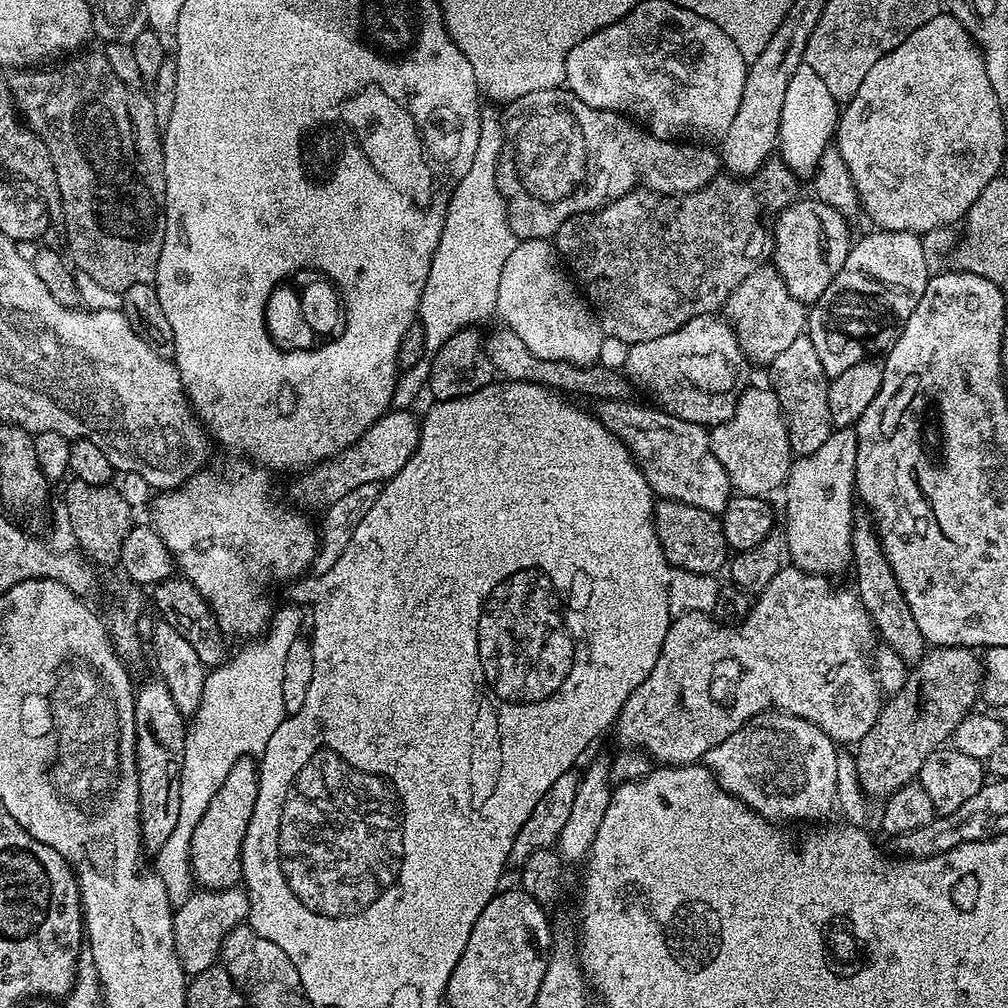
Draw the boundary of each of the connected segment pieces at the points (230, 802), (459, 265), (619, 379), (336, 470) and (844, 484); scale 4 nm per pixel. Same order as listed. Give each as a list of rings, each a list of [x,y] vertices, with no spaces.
[[[244,757],[231,767],[226,781],[217,790],[210,806],[195,827],[191,836],[191,868],[193,881],[203,889],[212,891],[230,888],[241,879],[240,854],[244,844],[246,827],[253,816],[254,803],[257,802],[259,765],[253,757]]]
[[[481,107],[478,150],[474,150],[474,162],[470,162],[466,178],[458,182],[444,212],[438,250],[434,250],[434,262],[430,262],[426,290],[422,290],[418,324],[424,327],[424,348],[428,354],[437,352],[462,329],[480,326],[483,320],[496,316],[498,278],[504,276],[502,266],[506,266],[506,258],[510,258],[510,250],[518,242],[508,225],[508,211],[496,184],[504,126],[501,113],[492,108],[495,107]]]
[[[499,327],[491,335],[485,337],[484,349],[487,357],[493,366],[495,373],[502,374],[503,379],[512,381],[530,381],[532,384],[543,384],[553,390],[561,390],[565,393],[582,394],[592,396],[594,400],[609,399],[629,399],[632,390],[628,378],[612,368],[602,366],[597,362],[588,365],[572,364],[568,362],[558,362],[557,359],[542,359],[531,354],[530,350],[523,345],[522,338],[514,334],[509,328]]]
[[[389,410],[385,412],[378,422],[354,446],[350,446],[339,456],[333,456],[330,460],[324,460],[321,464],[313,464],[311,468],[303,473],[304,476],[292,488],[292,496],[305,509],[317,508],[323,510],[329,508],[338,498],[350,494],[358,486],[366,486],[366,482],[374,482],[383,485],[414,454],[414,450],[420,441],[421,421],[412,417],[413,413],[408,410]]]
[[[855,427],[836,428],[830,438],[822,444],[821,449],[814,450],[814,454],[809,456],[801,456],[793,459],[792,469],[788,471],[788,479],[783,485],[784,500],[788,505],[784,508],[784,521],[782,527],[785,530],[786,537],[789,539],[789,554],[791,563],[797,568],[801,568],[804,572],[813,572],[815,576],[827,576],[836,578],[839,572],[849,571],[852,562],[852,517],[854,509],[852,509],[852,500],[854,504],[854,493],[856,491],[856,459],[858,458],[858,438],[856,437]]]

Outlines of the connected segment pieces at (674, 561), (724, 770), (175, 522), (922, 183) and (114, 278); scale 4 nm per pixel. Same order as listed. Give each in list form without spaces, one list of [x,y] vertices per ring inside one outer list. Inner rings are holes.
[[[660,498],[654,504],[654,519],[658,542],[673,569],[681,568],[710,576],[719,573],[719,568],[723,569],[729,563],[730,549],[717,513],[698,510],[698,506],[686,506],[677,500]]]
[[[775,710],[761,712],[753,720],[748,720],[737,732],[730,734],[730,738],[726,738],[726,742],[714,746],[714,750],[710,750],[705,754],[703,763],[712,769],[712,773],[716,776],[720,787],[726,789],[732,796],[735,796],[745,808],[752,808],[758,815],[765,816],[766,819],[773,822],[785,822],[784,820],[820,820],[831,808],[833,810],[834,805],[837,803],[838,745],[836,741],[831,740],[814,722],[810,722],[806,718],[800,718],[789,712],[777,712]]]
[[[244,468],[241,472],[236,472],[233,476],[227,476],[224,472],[208,472],[209,470],[201,470],[180,488],[164,490],[159,493],[160,496],[151,501],[150,513],[152,512],[151,523],[154,525],[157,534],[162,538],[162,542],[166,544],[166,550],[170,550],[175,567],[180,568],[182,576],[185,580],[192,583],[197,591],[200,592],[202,598],[208,602],[212,608],[213,615],[220,625],[221,631],[225,637],[241,636],[244,642],[251,641],[253,638],[259,637],[261,633],[267,629],[273,615],[273,605],[268,605],[268,583],[272,579],[288,580],[287,582],[295,581],[297,578],[303,577],[305,573],[312,567],[312,559],[316,557],[316,549],[318,547],[318,532],[312,524],[303,516],[305,513],[287,512],[280,504],[275,504],[272,501],[272,488],[268,485],[268,476],[260,468]]]
[[[941,14],[930,18],[930,22],[918,26],[918,30],[911,32],[906,42],[902,42],[902,46],[890,50],[890,54],[878,58],[878,62],[870,66],[870,74],[866,74],[866,78],[862,78],[862,86],[858,86],[858,94],[854,94],[854,98],[847,101],[839,113],[834,147],[842,154],[846,164],[870,166],[870,174],[854,178],[854,186],[860,195],[863,215],[868,215],[877,229],[886,232],[925,234],[924,232],[932,232],[943,224],[952,224],[955,220],[956,223],[963,221],[978,194],[986,190],[986,186],[994,177],[1001,175],[1003,168],[1000,167],[1004,164],[1004,128],[1006,121],[1002,118],[1002,110],[998,106],[998,94],[994,94],[994,86],[990,86],[990,74],[986,74],[984,55],[980,53],[979,46],[969,36],[962,22],[958,22],[953,16]]]
[[[85,51],[83,54],[76,54],[71,58],[65,59],[63,62],[60,62],[65,62],[65,64],[60,64],[57,68],[45,67],[43,70],[13,71],[8,76],[8,85],[16,103],[16,109],[20,112],[24,123],[33,132],[37,132],[40,135],[42,142],[46,142],[46,150],[50,150],[50,159],[54,162],[54,174],[58,174],[58,194],[62,198],[62,210],[64,211],[62,231],[66,237],[66,249],[68,248],[69,252],[67,252],[67,255],[70,257],[75,271],[90,274],[90,278],[94,278],[94,282],[99,282],[102,286],[123,294],[130,286],[150,284],[155,281],[158,258],[162,254],[164,203],[166,202],[162,128],[159,123],[156,125],[156,108],[152,105],[151,98],[146,93],[140,92],[141,89],[139,87],[131,88],[126,86],[126,82],[121,82],[114,74],[114,70],[110,70],[110,62],[106,62],[103,51],[87,52]]]

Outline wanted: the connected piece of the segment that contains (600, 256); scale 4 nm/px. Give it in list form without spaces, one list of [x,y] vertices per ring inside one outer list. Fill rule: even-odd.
[[[769,158],[750,179],[720,174],[698,191],[681,196],[661,196],[658,192],[638,188],[597,212],[584,212],[562,222],[554,237],[556,251],[592,311],[602,314],[599,322],[606,322],[605,337],[621,340],[624,346],[650,342],[650,338],[674,334],[674,330],[686,326],[690,318],[707,316],[723,309],[731,292],[761,267],[764,251],[767,253],[773,247],[769,225],[760,224],[760,219],[767,212],[779,213],[780,209],[793,203],[798,196],[796,184],[798,177],[784,165],[783,160]],[[610,300],[620,300],[620,306],[628,314],[624,320],[628,328],[608,328],[604,310]]]

